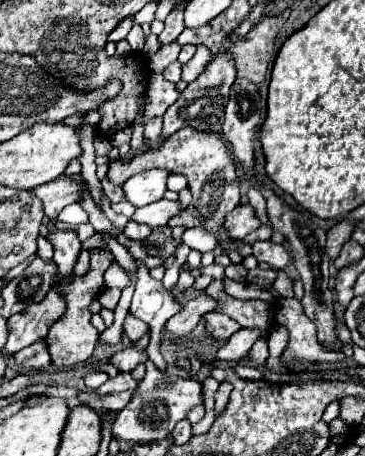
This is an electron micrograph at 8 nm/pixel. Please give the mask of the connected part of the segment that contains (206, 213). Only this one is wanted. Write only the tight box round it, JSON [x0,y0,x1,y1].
[108,127,252,257]

